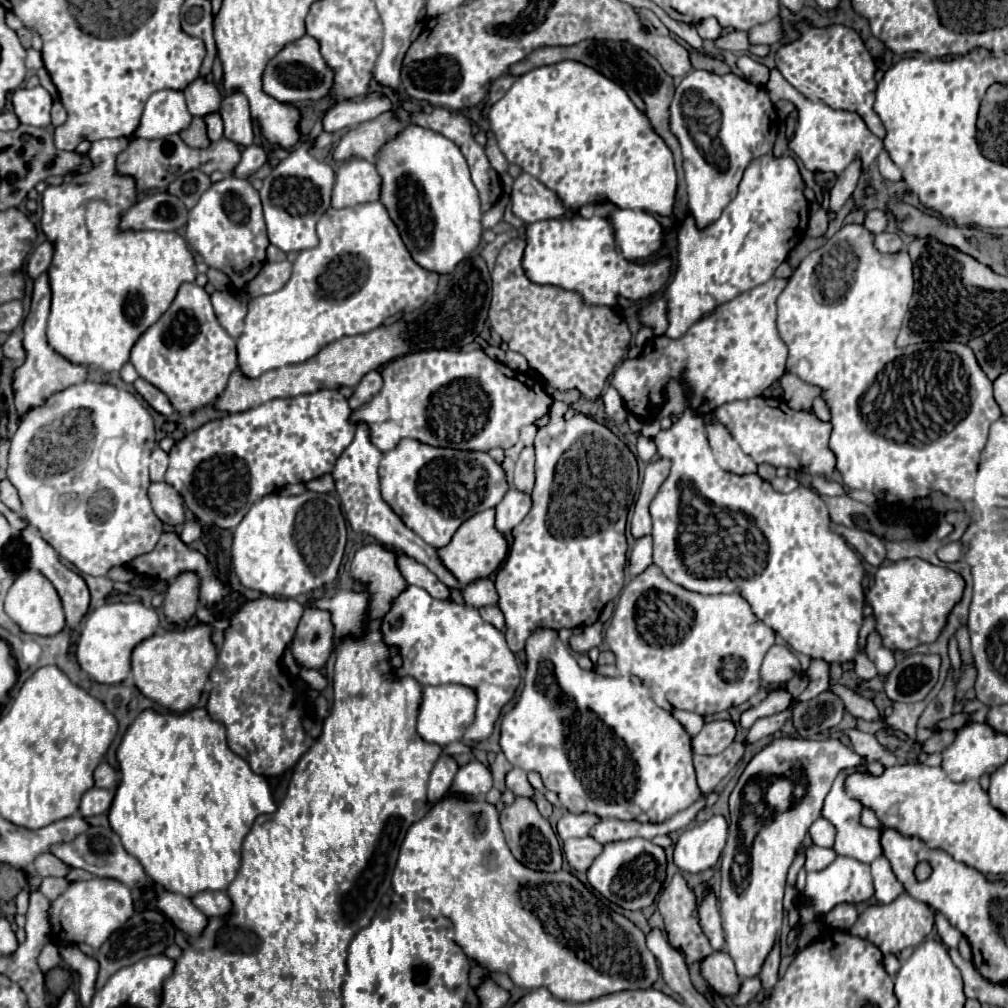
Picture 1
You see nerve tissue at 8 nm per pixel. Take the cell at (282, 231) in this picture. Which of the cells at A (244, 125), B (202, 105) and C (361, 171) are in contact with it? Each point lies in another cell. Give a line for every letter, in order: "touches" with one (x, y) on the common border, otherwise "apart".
A: apart
B: apart
C: touches (333, 187)

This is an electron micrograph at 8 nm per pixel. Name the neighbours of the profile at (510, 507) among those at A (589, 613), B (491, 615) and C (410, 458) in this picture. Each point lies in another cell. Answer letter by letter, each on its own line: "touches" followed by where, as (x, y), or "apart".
A: touches (523, 517)
B: apart
C: touches (500, 500)

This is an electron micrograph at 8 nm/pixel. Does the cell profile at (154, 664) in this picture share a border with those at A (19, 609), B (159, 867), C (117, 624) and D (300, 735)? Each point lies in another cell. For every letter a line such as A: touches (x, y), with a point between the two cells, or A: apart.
A: apart
B: touches (180, 712)
C: touches (134, 648)
D: touches (214, 666)

